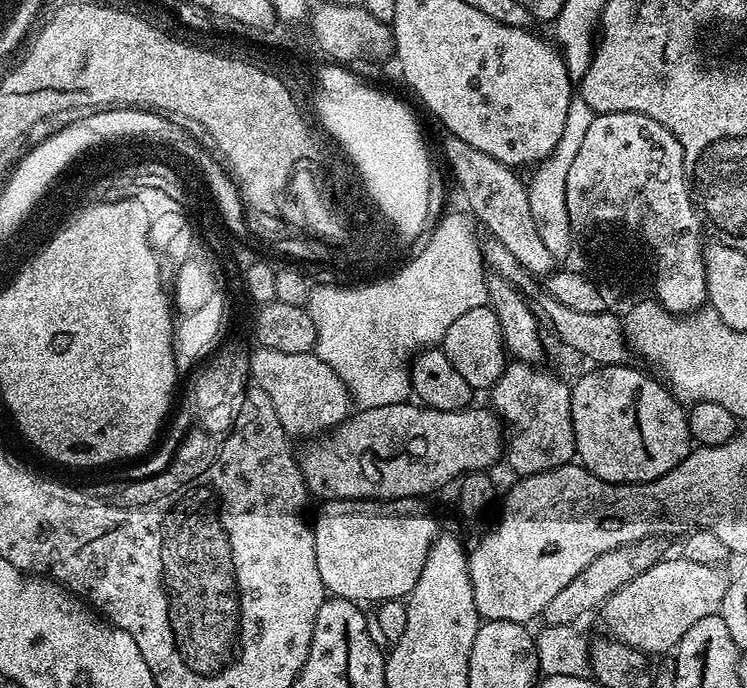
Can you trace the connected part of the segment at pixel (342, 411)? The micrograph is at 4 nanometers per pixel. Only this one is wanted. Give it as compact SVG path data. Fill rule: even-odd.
M253 347L248 357L248 375L255 387L266 390L270 402L274 402L278 422L282 422L282 426L292 438L316 438L321 434L327 434L336 425L347 420L354 408L353 398L342 378L338 378L338 374L334 374L334 370L330 370L330 366L326 366L326 362L322 362L322 358L318 358L315 351L306 354L286 354L282 350Z

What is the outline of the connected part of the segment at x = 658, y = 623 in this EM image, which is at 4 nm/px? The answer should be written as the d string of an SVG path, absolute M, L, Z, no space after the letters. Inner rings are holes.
M665 558L658 561L654 566L650 566L650 570L646 570L646 574L638 574L638 578L634 578L634 582L626 582L626 586L622 586L622 590L618 590L614 594L610 594L610 598L605 600L602 607L599 609L598 616L604 619L604 628L609 637L621 640L626 646L636 648L638 651L645 654L653 654L652 652L668 652L671 653L676 645L680 643L682 634L686 634L686 630L690 630L690 626L694 626L694 622L700 621L707 616L714 616L719 613L722 606L722 598L726 598L726 590L730 579L730 572L727 572L727 567L711 564L710 566L702 566L698 562L690 562L683 558Z

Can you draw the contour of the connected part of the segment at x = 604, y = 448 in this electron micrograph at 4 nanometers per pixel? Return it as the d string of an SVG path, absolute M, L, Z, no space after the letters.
M627 363L593 367L593 372L578 377L576 385L573 383L570 388L579 463L598 478L609 480L611 484L641 484L654 478L662 478L662 474L674 470L678 462L688 457L690 451L685 405L677 401L656 376L657 381L636 368L628 367Z

